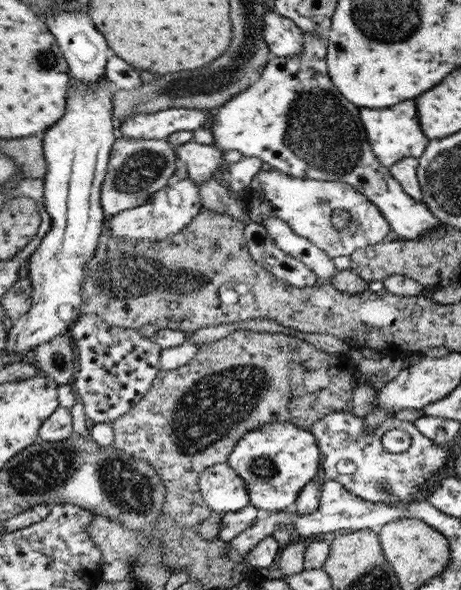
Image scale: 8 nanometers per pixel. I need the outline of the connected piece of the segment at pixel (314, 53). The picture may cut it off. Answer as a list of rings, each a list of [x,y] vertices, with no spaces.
[[[311,31],[303,32],[303,36],[305,36],[305,43],[299,55],[271,56],[258,81],[251,83],[245,91],[215,110],[212,115],[213,124],[209,126],[215,138],[213,146],[223,151],[237,150],[243,157],[256,156],[263,160],[266,167],[269,166],[294,177],[352,184],[357,191],[376,204],[377,209],[391,224],[393,232],[404,240],[421,240],[425,234],[439,230],[445,224],[434,216],[427,205],[408,196],[400,181],[391,175],[391,168],[377,160],[372,146],[368,144],[367,133],[357,106],[353,106],[341,96],[336,83],[329,77],[327,38],[313,35]]]

